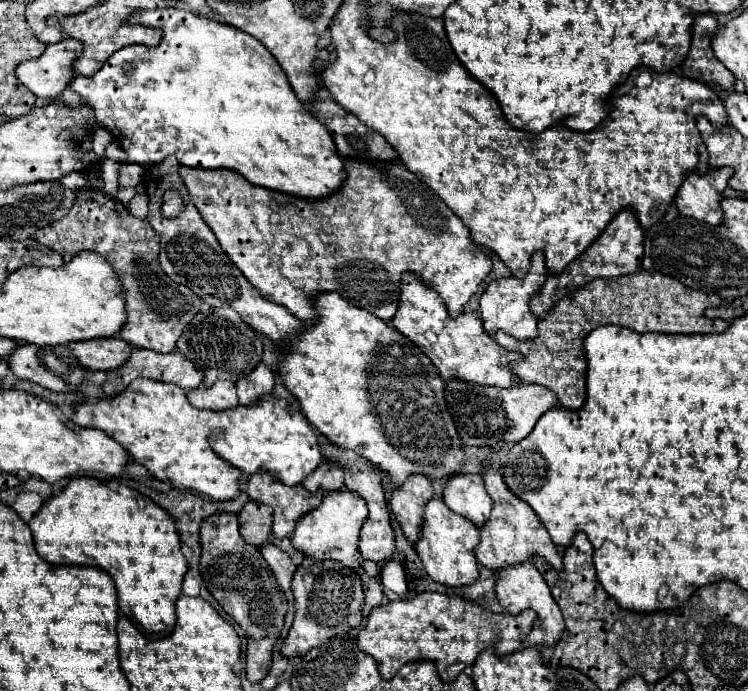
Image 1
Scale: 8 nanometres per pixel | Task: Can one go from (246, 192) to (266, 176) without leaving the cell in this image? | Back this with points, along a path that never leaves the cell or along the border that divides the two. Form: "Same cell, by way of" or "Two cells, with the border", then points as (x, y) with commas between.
Two cells, with the border (181, 165), (210, 170), (230, 169), (245, 177), (253, 185), (308, 200), (330, 197), (341, 189), (346, 178)

